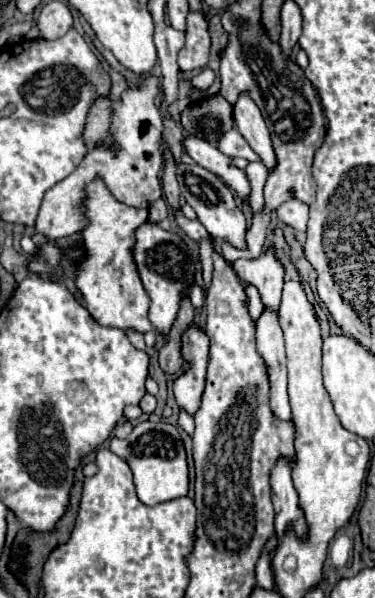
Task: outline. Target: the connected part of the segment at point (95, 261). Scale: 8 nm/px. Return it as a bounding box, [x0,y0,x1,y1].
[72,177,152,333]

